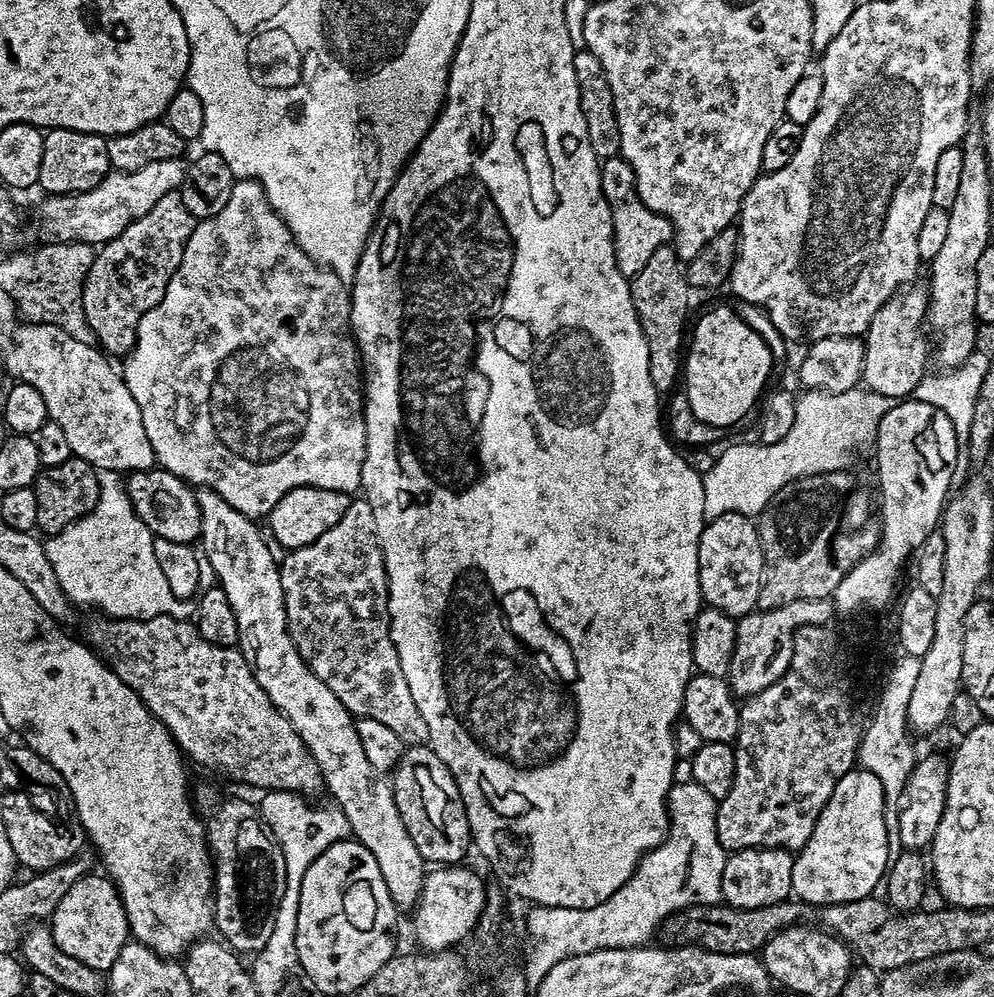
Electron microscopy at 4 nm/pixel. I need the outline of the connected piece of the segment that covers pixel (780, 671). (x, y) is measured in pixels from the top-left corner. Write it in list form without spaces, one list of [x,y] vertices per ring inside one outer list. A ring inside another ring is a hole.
[[[806,600],[790,602],[770,611],[753,611],[739,617],[736,625],[736,647],[734,648],[734,669],[728,674],[729,687],[733,695],[747,698],[773,685],[792,666],[795,641],[800,631],[826,623],[833,616],[833,605],[827,600]]]

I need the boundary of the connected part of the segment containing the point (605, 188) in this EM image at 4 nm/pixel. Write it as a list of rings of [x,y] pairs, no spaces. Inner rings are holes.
[[[609,156],[600,166],[600,194],[608,203],[610,226],[614,230],[614,258],[616,269],[623,276],[636,276],[642,266],[650,260],[654,250],[665,247],[672,238],[672,224],[664,216],[659,216],[642,198],[638,198],[638,190],[634,182],[634,172],[624,161],[624,157]]]

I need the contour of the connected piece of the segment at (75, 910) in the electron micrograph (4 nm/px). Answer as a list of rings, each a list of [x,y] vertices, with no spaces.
[[[105,875],[81,876],[54,910],[50,918],[50,929],[53,942],[62,954],[76,958],[86,966],[98,970],[101,974],[107,973],[110,966],[114,966],[114,958],[122,954],[122,946],[129,943],[128,919],[124,905],[119,895]]]

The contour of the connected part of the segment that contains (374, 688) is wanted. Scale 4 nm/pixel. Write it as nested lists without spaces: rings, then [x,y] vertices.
[[[363,498],[353,499],[349,503],[346,514],[342,514],[342,518],[338,518],[338,522],[334,522],[334,526],[330,526],[330,530],[326,530],[326,534],[322,534],[322,538],[314,538],[314,542],[301,548],[293,548],[285,556],[288,557],[285,560],[281,559],[279,565],[282,594],[284,595],[286,618],[288,619],[288,633],[292,636],[298,654],[302,654],[306,666],[310,666],[310,670],[314,674],[318,674],[318,678],[322,678],[322,682],[326,682],[326,686],[330,686],[330,690],[334,690],[334,698],[338,698],[338,702],[342,702],[342,706],[346,706],[346,710],[352,713],[353,717],[374,718],[374,722],[382,722],[382,726],[390,726],[390,730],[394,730],[394,734],[398,734],[398,738],[406,746],[420,743],[423,745],[428,739],[426,722],[422,719],[422,714],[418,714],[418,706],[414,706],[414,697],[410,694],[410,686],[406,686],[406,674],[402,674],[402,662],[398,658],[398,650],[390,638],[390,630],[388,629],[388,575],[384,569],[384,555],[376,537],[374,514],[370,510],[368,501]]]

